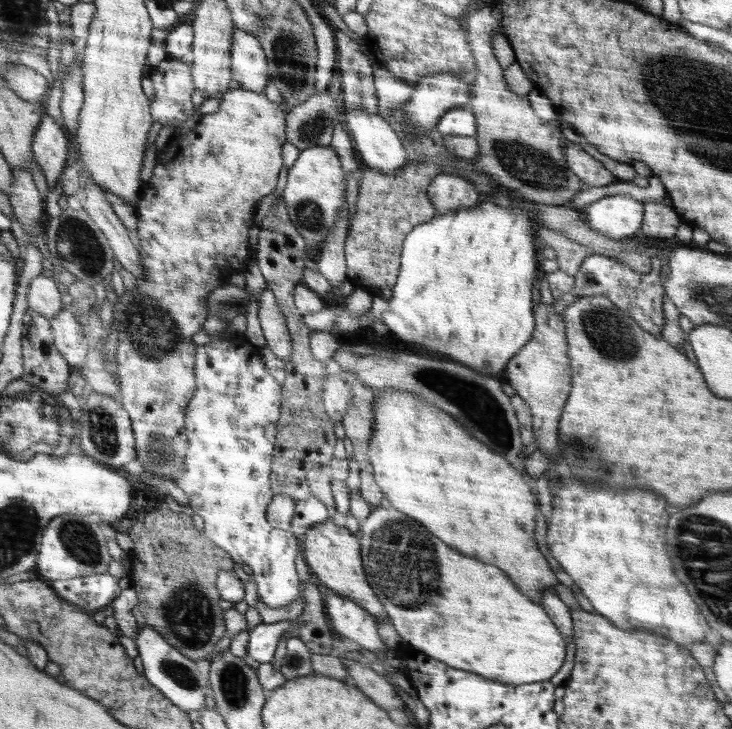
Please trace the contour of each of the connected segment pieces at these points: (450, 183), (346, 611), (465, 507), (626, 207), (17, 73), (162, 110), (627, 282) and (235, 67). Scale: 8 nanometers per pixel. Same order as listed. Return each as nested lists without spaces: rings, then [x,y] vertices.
[[[438,173],[427,188],[427,195],[437,214],[472,208],[482,195],[466,178],[454,174]]]
[[[334,591],[325,600],[326,616],[334,633],[350,638],[361,646],[363,652],[386,652],[377,631],[378,622],[364,607]]]
[[[387,388],[382,394],[374,395],[372,439],[368,445],[368,457],[373,468],[375,481],[384,498],[392,507],[422,522],[436,538],[446,542],[450,548],[480,558],[480,562],[492,562],[500,566],[508,578],[518,586],[522,594],[532,600],[540,600],[545,590],[554,591],[559,583],[540,552],[534,530],[536,530],[537,502],[523,474],[503,455],[494,454],[482,442],[472,438],[464,428],[443,410],[422,402],[412,390]]]
[[[614,194],[592,202],[582,212],[596,234],[614,240],[625,239],[640,229],[644,205],[630,195]]]
[[[9,64],[4,78],[8,89],[22,100],[40,103],[48,92],[48,84],[44,76],[23,64]]]
[[[167,58],[152,67],[148,74],[152,80],[155,96],[150,100],[150,114],[153,122],[162,126],[180,127],[180,124],[195,112],[192,94],[191,66],[182,59]]]
[[[592,253],[582,261],[579,271],[573,277],[575,279],[572,293],[577,297],[604,295],[633,318],[640,328],[655,335],[656,338],[661,337],[665,323],[663,300],[666,294],[662,274],[658,274],[656,268],[652,272],[640,274],[614,258]]]
[[[234,28],[232,31],[231,73],[232,80],[240,84],[241,89],[254,93],[265,93],[268,80],[268,60],[260,41],[246,31]]]

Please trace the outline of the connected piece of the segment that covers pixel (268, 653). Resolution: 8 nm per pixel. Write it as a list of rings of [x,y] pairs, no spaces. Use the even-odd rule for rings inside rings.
[[[279,621],[272,624],[260,623],[249,631],[247,656],[260,663],[271,662],[280,637],[292,626],[291,621]]]

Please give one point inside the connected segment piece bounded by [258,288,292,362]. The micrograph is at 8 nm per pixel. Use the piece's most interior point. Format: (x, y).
(272, 321)

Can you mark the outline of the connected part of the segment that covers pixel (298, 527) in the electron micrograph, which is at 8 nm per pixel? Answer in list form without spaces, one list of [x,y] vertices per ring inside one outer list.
[[[311,495],[302,501],[296,502],[290,532],[296,538],[304,538],[311,526],[324,522],[328,518],[329,514],[326,505]]]

